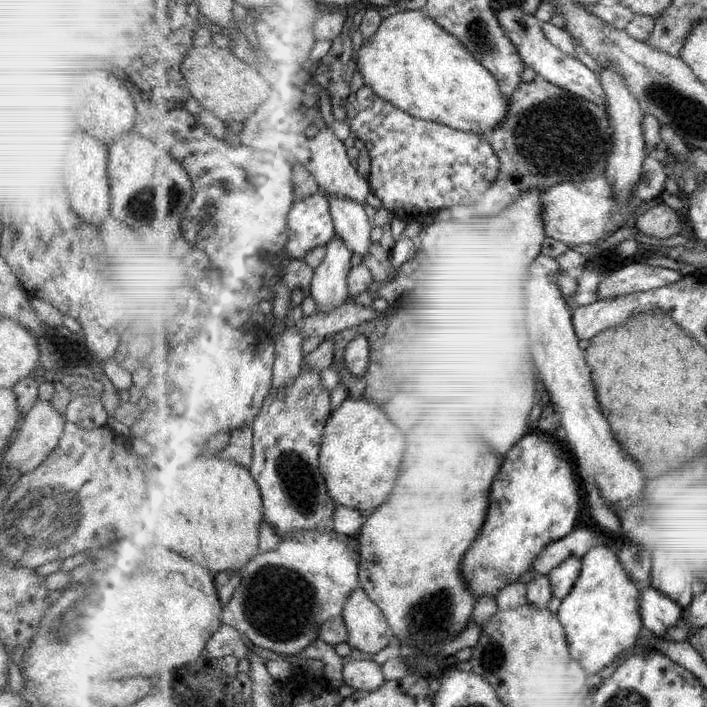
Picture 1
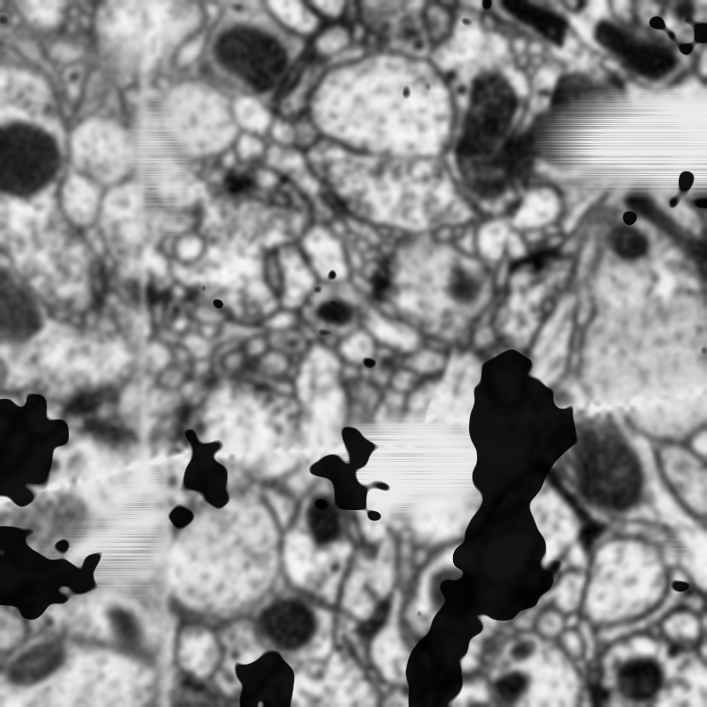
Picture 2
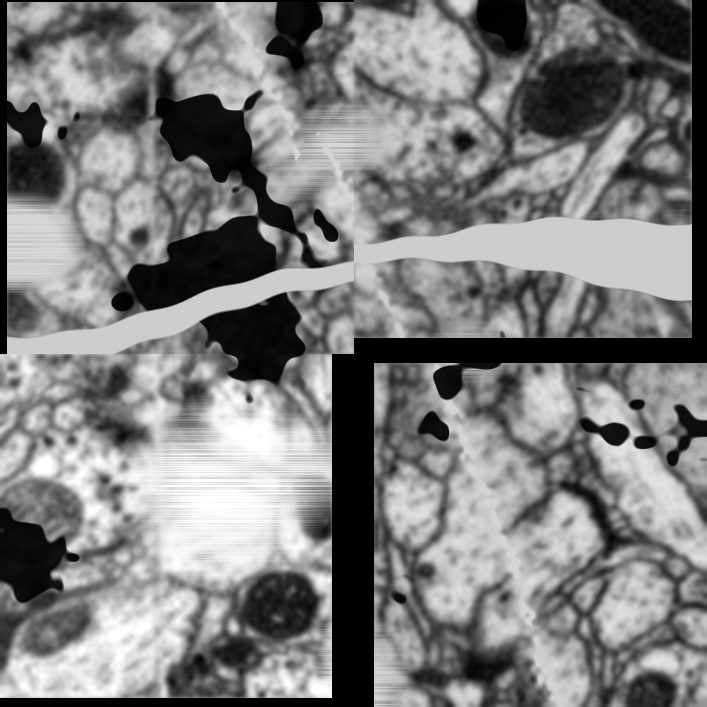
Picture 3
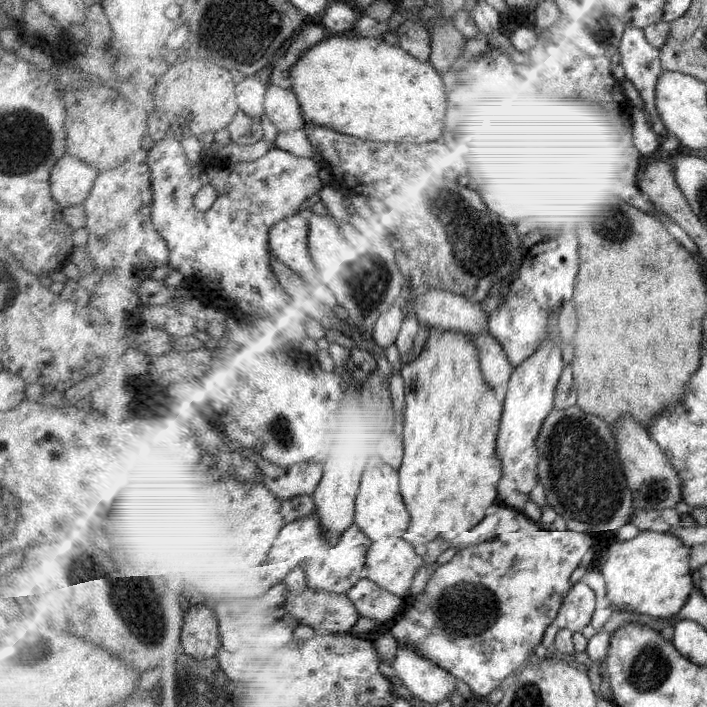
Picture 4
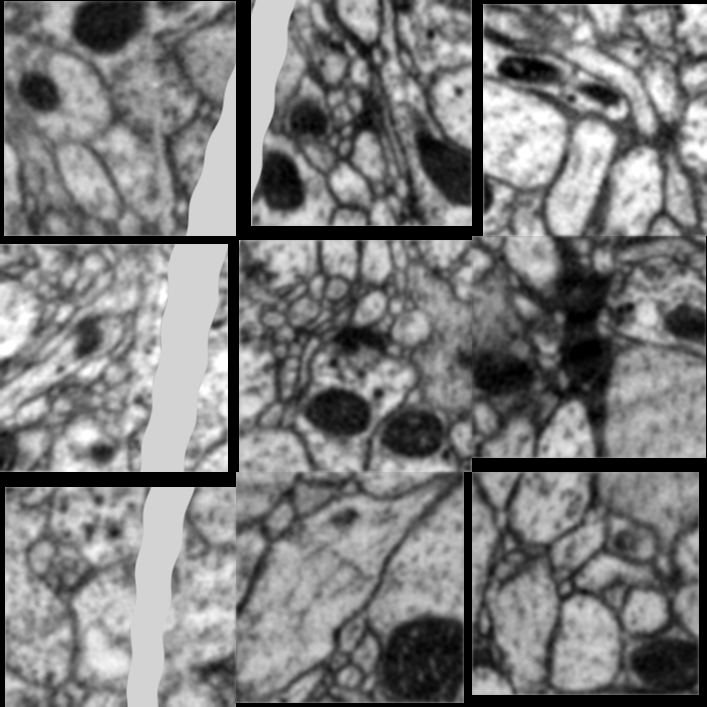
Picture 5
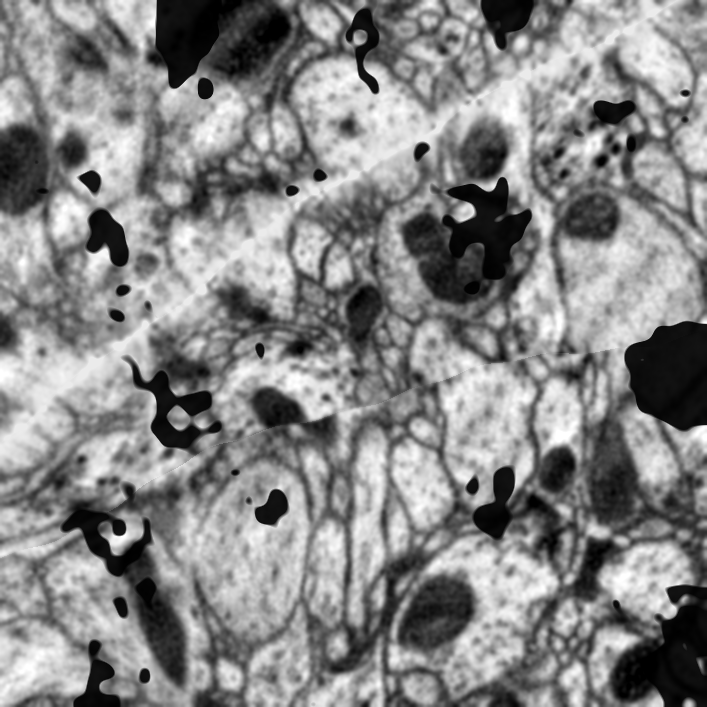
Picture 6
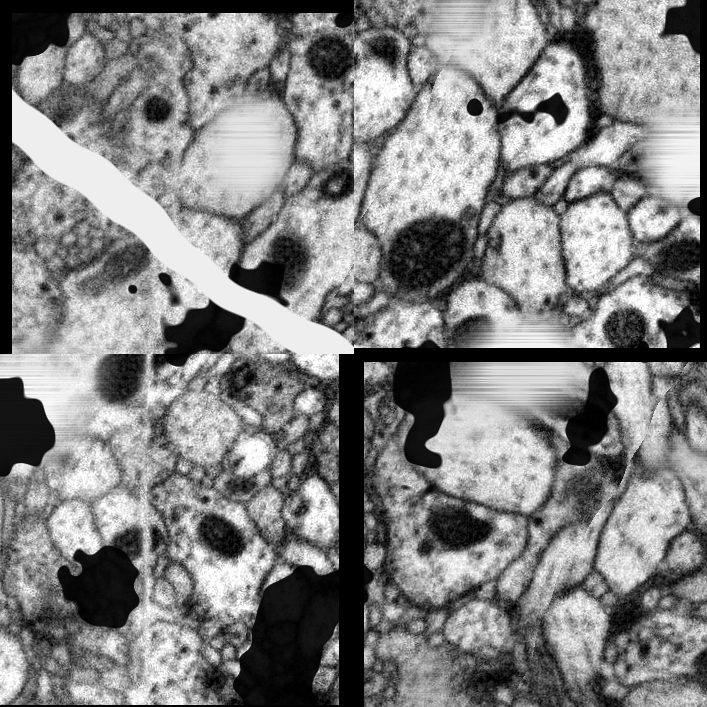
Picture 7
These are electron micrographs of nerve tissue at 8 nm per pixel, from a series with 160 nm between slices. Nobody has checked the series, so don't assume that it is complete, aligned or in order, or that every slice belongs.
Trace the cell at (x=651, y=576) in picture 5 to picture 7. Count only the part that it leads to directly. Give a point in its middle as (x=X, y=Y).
(x=587, y=181)

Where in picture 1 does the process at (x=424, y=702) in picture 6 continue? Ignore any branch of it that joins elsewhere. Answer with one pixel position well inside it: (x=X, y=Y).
(x=360, y=673)

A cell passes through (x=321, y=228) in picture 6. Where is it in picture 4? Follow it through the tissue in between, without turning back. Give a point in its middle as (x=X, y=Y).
(x=290, y=238)

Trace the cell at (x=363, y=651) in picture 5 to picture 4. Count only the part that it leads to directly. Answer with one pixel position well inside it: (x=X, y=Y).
(x=393, y=560)

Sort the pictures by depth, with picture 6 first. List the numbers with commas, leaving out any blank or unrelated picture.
6, 4, 2, 3, 1, 7, 5

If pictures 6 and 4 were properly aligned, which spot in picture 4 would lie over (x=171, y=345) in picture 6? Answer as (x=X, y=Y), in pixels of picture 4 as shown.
(x=144, y=338)

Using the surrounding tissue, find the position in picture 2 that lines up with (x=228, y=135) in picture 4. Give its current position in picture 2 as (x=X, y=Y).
(x=233, y=163)

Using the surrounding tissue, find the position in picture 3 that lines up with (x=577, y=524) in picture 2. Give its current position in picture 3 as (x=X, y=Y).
(x=600, y=546)

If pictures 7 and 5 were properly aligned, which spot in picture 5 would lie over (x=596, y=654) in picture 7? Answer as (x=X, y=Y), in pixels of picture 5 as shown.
(x=576, y=309)

